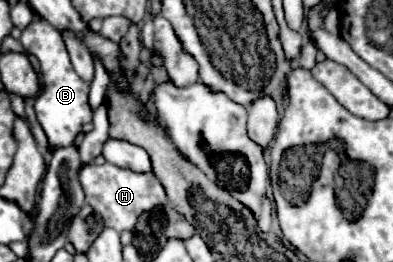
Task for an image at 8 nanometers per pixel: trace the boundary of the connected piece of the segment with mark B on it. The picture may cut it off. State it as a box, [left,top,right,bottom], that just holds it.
[20,20,94,148]

